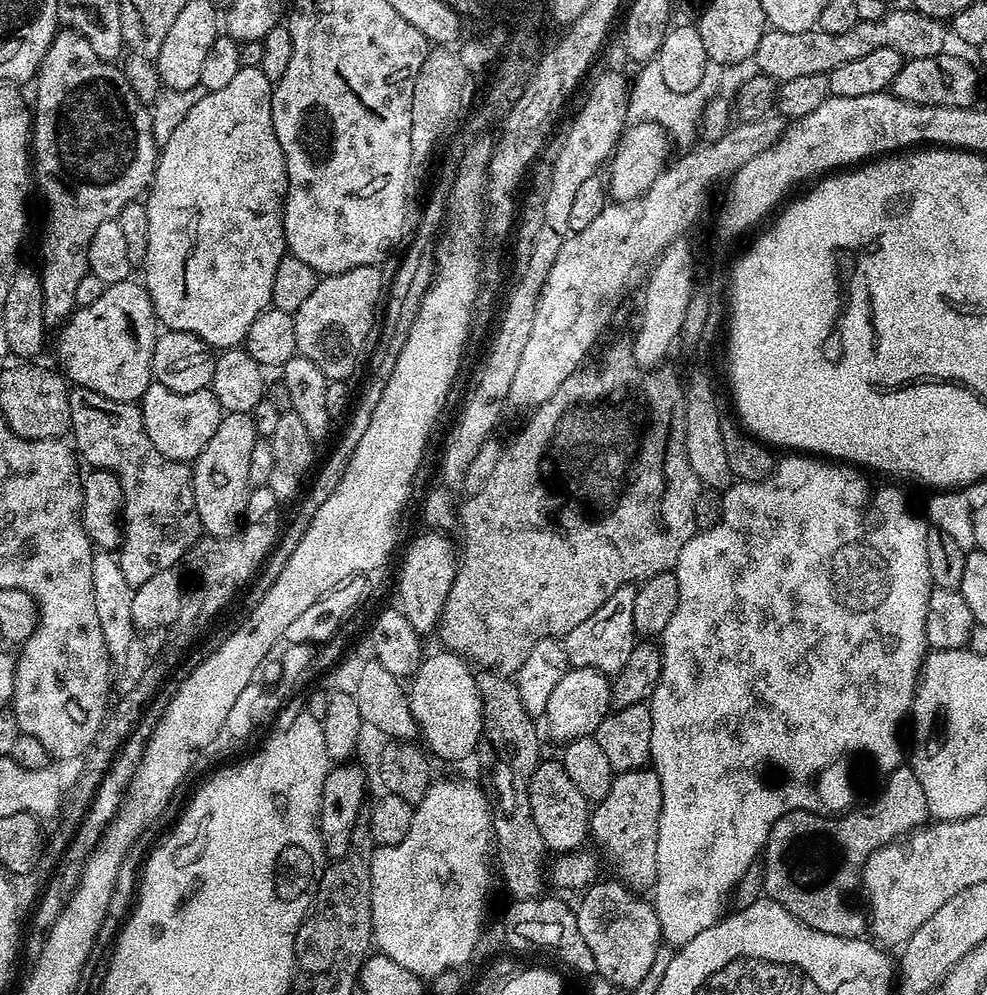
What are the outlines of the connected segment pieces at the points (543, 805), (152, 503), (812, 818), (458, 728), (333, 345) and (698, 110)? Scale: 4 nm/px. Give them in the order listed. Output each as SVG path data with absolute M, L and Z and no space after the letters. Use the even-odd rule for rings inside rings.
M541 759L528 784L528 793L534 826L538 826L538 834L542 834L542 842L549 853L563 854L585 847L584 839L587 841L590 836L590 802L579 792L578 786L570 782L559 759Z
M72 386L68 389L68 397L70 398L70 418L72 419L72 427L70 429L71 439L76 439L74 443L75 451L78 453L79 459L88 463L89 469L101 468L102 470L110 470L120 480L122 486L122 494L124 495L124 506L122 509L122 539L118 549L118 559L122 568L122 575L126 578L126 582L130 582L133 590L142 586L142 582L150 582L150 578L154 578L154 574L158 574L167 568L175 569L185 559L188 551L191 550L192 544L202 536L202 529L200 527L200 519L198 518L198 506L194 502L194 490L192 489L192 468L189 467L185 461L171 460L166 458L166 454L162 454L162 450L158 450L158 446L154 446L154 442L150 442L150 434L146 434L146 426L144 419L140 413L139 403L133 402L127 404L126 402L118 402L106 398L102 394L98 394L89 388L82 388L79 386Z
M901 766L887 773L884 789L865 808L845 811L843 814L821 814L813 810L787 812L768 835L768 842L762 853L764 869L764 890L767 899L778 902L794 918L822 934L834 934L845 938L860 938L866 932L866 916L862 911L862 877L864 863L868 856L882 846L893 843L909 832L924 827L930 817L926 806L926 793L918 783L918 774L911 766Z
M447 650L439 651L433 656L432 653L425 655L420 669L411 677L408 705L412 708L419 735L422 740L424 736L423 743L433 757L464 760L475 748L477 751L482 740L482 704L476 685L476 672L464 657Z
M371 264L317 279L314 294L292 313L297 353L310 358L329 382L351 381L360 364L360 355L372 336L372 327L378 324L376 307L382 304L380 291L383 293L386 288L386 276L384 280L380 271L377 265Z
M647 61L636 80L633 79L628 95L628 118L631 123L655 123L669 134L677 151L692 151L700 138L704 107L714 97L727 93L735 72L729 65L707 61L700 84L688 93L675 92L665 83L658 61Z

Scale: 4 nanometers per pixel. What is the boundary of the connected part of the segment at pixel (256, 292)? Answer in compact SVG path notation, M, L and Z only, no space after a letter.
M242 66L234 79L222 90L205 92L202 102L186 114L186 119L174 130L170 142L166 142L158 152L156 175L146 193L146 207L150 218L150 246L146 250L146 258L142 265L144 277L142 283L148 289L152 305L156 311L156 319L165 329L174 332L189 332L202 338L213 350L223 350L243 345L246 334L250 330L250 322L258 318L265 308L272 303L274 288L274 270L278 262L286 255L284 243L284 195L288 192L288 175L286 162L282 154L282 146L278 146L278 134L274 134L274 118L272 117L273 81L262 74L259 66Z

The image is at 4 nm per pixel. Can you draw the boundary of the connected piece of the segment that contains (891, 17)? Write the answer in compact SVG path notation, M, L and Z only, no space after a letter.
M893 7L882 18L877 20L860 20L846 34L826 34L819 30L790 34L775 30L765 31L762 42L758 42L758 50L754 57L763 75L777 82L790 78L803 78L806 74L827 74L846 62L854 62L873 50L889 48L898 50L901 56L913 60L921 60L927 56L939 56L945 51L944 44L950 40L950 28L945 21L935 20L926 14L917 12L911 7Z

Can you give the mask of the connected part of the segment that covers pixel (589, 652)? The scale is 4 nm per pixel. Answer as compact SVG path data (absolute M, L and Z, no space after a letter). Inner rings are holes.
M631 584L622 586L622 590L614 590L586 622L574 626L562 638L564 653L568 659L569 665L573 668L593 668L605 674L615 674L626 666L626 658L634 650L638 642L638 633L634 626L634 594L636 588Z

